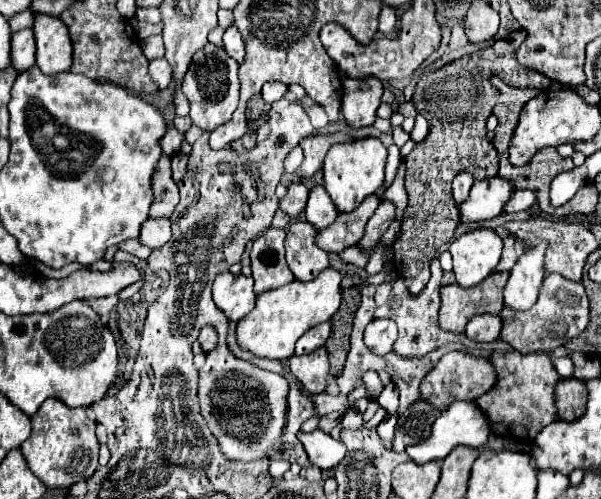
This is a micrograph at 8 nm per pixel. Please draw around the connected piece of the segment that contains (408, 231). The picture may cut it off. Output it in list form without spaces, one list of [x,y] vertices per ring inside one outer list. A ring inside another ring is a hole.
[[[526,30],[510,32],[502,40],[494,40],[484,50],[462,56],[432,74],[424,74],[414,90],[412,104],[418,114],[428,118],[430,134],[420,142],[406,160],[406,192],[408,206],[402,218],[402,230],[394,242],[394,270],[404,278],[406,288],[418,294],[430,278],[430,260],[434,252],[454,238],[454,228],[460,224],[460,210],[452,196],[452,180],[460,172],[496,174],[498,152],[486,136],[486,120],[496,104],[496,88],[488,82],[490,76],[506,72],[506,82],[514,88],[550,88],[550,80],[538,72],[518,68],[514,60],[516,48],[526,40]]]

